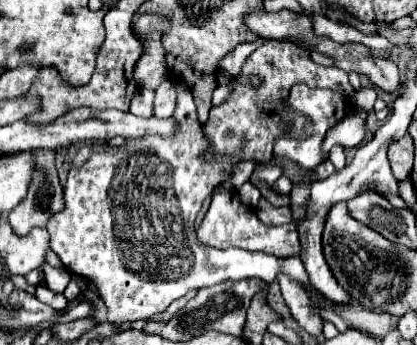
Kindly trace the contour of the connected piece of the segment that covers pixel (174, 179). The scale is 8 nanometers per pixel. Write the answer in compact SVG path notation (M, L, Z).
M177 82L175 90L177 108L173 118L179 122L175 136L127 140L125 144L129 146L139 144L139 156L131 158L123 148L113 154L95 152L95 146L79 150L63 190L65 210L55 214L47 224L51 250L69 272L97 284L109 308L107 320L113 324L135 322L165 312L173 300L203 286L243 278L273 282L279 274L299 282L315 306L319 306L319 298L311 290L311 280L307 280L307 270L299 256L277 258L239 248L215 250L197 240L193 230L195 216L215 186L233 174L235 158L217 156L213 164L201 160L201 150L207 142L197 120L193 94L183 82Z

